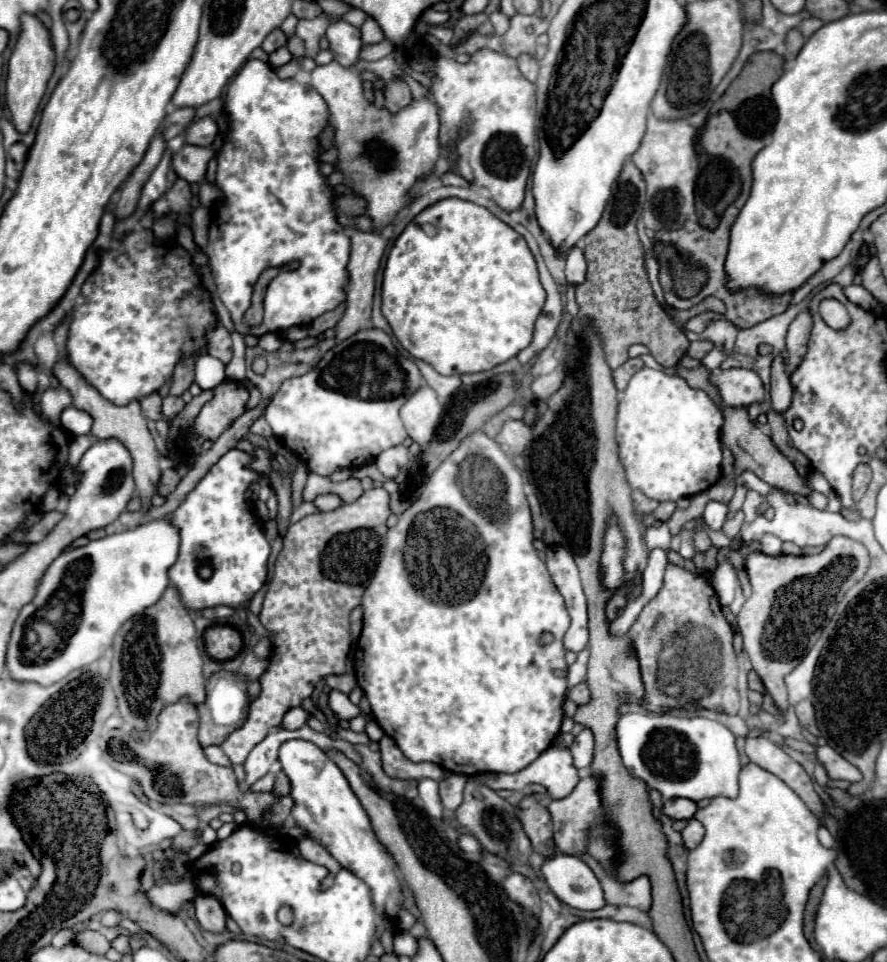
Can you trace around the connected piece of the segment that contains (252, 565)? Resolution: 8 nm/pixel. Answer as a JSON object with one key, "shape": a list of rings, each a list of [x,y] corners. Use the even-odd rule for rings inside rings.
{"shape":[[[229,449],[171,515],[173,525],[181,531],[181,547],[175,565],[169,567],[169,581],[191,611],[203,611],[217,605],[243,607],[267,579],[271,545],[259,519],[255,521],[249,501],[245,499],[249,485],[261,481],[261,477],[249,469],[251,459],[253,457],[247,451]],[[201,565],[209,565],[213,569],[209,579],[199,577],[197,569]]]}

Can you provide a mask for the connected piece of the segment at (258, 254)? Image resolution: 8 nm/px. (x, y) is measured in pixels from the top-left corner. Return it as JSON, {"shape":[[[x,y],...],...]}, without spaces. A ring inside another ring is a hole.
{"shape":[[[249,59],[227,87],[225,111],[229,117],[229,137],[217,153],[219,167],[215,181],[223,193],[223,201],[211,209],[209,243],[205,247],[217,295],[229,309],[235,331],[241,335],[249,333],[261,337],[289,327],[307,327],[319,315],[333,311],[339,303],[343,303],[345,285],[349,285],[347,261],[351,239],[337,221],[333,189],[319,171],[319,135],[329,119],[325,99],[311,85],[301,85],[295,79],[283,81],[275,75],[269,63]],[[291,261],[299,261],[299,269],[283,269]],[[267,267],[279,267],[279,275],[267,287],[263,323],[259,327],[245,327],[241,319],[251,305],[253,285]]]}

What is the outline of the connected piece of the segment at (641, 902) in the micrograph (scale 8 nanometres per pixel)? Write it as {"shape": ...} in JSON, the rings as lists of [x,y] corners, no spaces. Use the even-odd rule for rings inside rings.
{"shape":[[[581,853],[581,859],[593,869],[593,873],[599,877],[601,887],[605,891],[605,899],[609,905],[627,905],[627,907],[635,907],[641,911],[649,911],[651,907],[651,895],[649,895],[649,879],[645,875],[629,881],[629,883],[621,883],[617,879],[611,879],[603,867],[589,855],[589,853]]]}

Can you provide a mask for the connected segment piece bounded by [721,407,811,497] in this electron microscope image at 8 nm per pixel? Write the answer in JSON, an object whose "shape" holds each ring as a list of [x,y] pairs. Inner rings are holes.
{"shape":[[[729,407],[729,409],[723,409],[723,415],[725,415],[725,423],[723,423],[721,439],[735,455],[735,471],[733,471],[735,477],[741,475],[747,467],[759,467],[759,479],[763,479],[765,483],[781,487],[781,489],[797,493],[797,495],[803,495],[803,497],[809,495],[811,489],[809,489],[807,481],[797,473],[795,465],[777,451],[777,447],[773,445],[771,437],[761,433],[761,429],[749,421],[747,409],[733,409],[733,407]]]}

